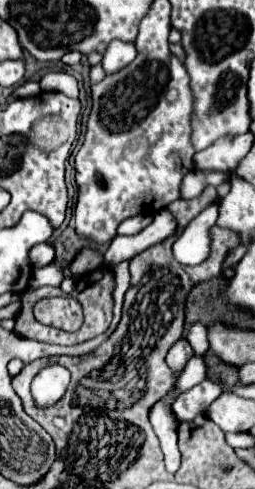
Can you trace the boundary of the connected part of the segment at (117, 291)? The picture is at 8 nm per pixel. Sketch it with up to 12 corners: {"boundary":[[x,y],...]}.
{"boundary":[[127,261],[111,267],[115,277],[113,321],[121,319],[123,295],[129,287]]}

